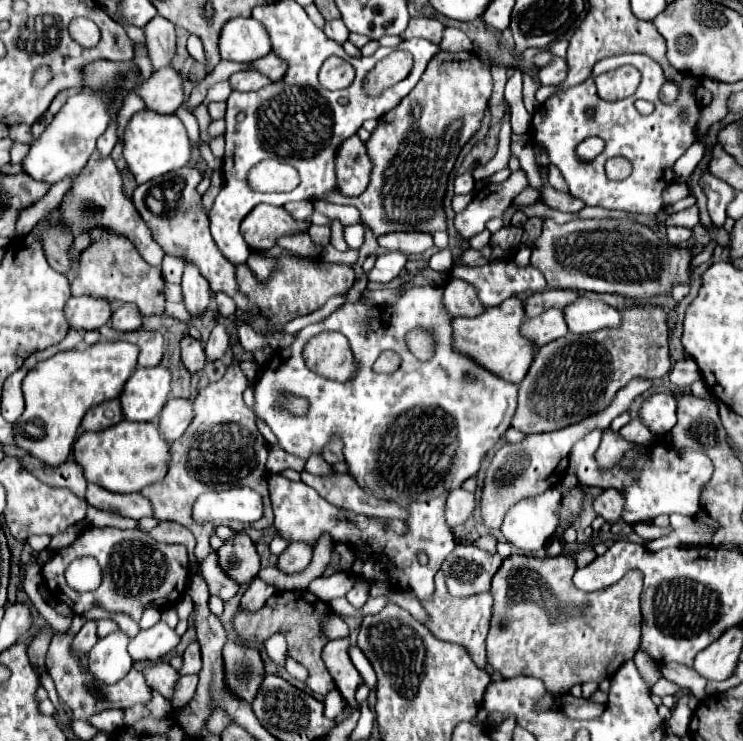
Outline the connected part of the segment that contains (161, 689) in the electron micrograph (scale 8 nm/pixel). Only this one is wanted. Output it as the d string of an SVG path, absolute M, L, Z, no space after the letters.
M158 661L158 663L150 663L148 667L144 667L142 671L146 683L156 689L158 693L162 693L164 697L172 697L174 693L174 683L178 681L178 671L170 667L168 661Z

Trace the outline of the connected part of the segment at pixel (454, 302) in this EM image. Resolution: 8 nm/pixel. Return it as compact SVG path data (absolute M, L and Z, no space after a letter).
M450 279L444 287L444 305L454 317L476 317L482 313L482 305L474 287L460 279Z

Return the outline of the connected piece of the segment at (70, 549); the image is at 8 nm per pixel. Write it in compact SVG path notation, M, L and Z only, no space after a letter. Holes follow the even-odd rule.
M86 527L86 531L82 531L72 545L56 551L54 557L42 565L42 577L52 597L66 603L76 615L82 615L92 605L98 605L112 613L126 613L134 621L138 621L146 607L164 609L168 605L174 605L184 595L190 579L190 565L184 545L160 543L142 531ZM86 555L98 559L102 567L102 585L94 591L80 593L70 589L70 585L64 579L64 571L74 557Z

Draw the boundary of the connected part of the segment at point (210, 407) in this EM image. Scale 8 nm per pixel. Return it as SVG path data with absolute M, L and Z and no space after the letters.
M232 363L226 367L226 373L216 383L210 383L206 389L202 389L194 399L194 421L186 429L186 433L172 443L170 453L170 469L166 477L160 483L154 483L140 493L146 495L152 501L154 517L158 521L176 521L184 527L188 527L196 537L196 549L194 555L198 563L212 553L210 537L214 535L214 525L198 525L192 519L192 505L198 499L198 495L206 491L216 491L216 487L242 487L248 485L256 489L264 497L268 525L274 521L270 497L268 497L268 471L266 471L266 459L270 445L260 435L256 427L256 417L250 411L250 407L244 403L242 395L248 389L248 377L240 369L240 365Z

